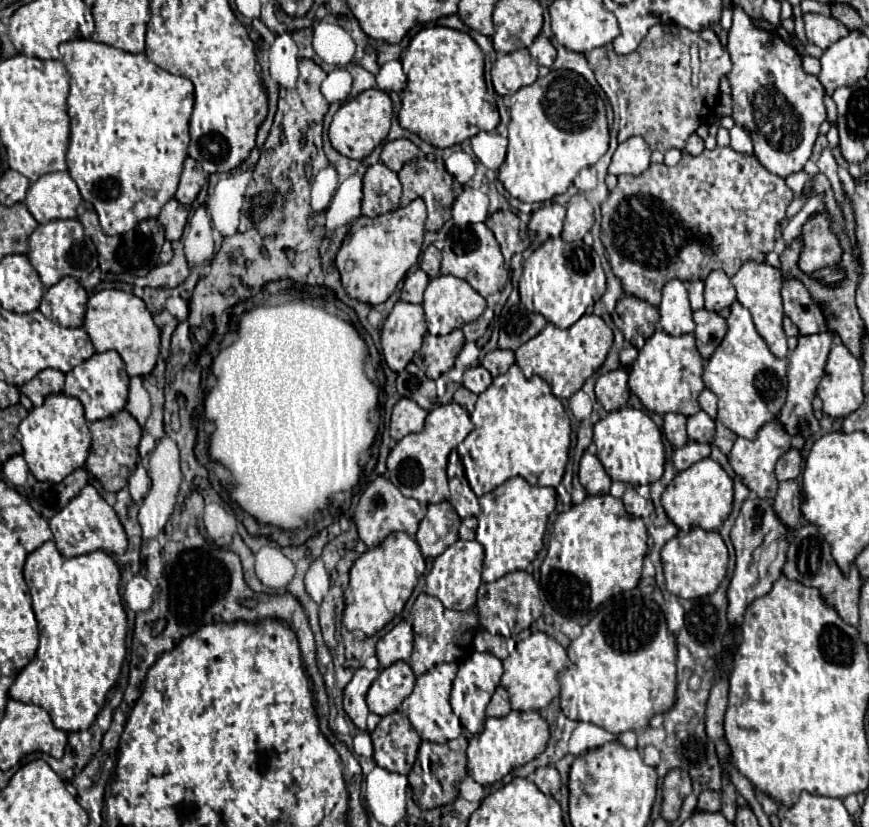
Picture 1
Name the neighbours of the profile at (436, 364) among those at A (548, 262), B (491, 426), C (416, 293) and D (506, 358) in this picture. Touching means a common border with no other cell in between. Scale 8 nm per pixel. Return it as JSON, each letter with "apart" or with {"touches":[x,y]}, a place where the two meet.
{"A":"apart","B":"apart","C":"apart","D":"apart"}

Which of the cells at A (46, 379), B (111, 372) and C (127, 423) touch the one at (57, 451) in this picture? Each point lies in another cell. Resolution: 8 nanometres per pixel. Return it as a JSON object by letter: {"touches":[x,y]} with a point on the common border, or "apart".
{"A":{"touches":[45,398]},"B":{"touches":[81,405]},"C":{"touches":[90,433]}}

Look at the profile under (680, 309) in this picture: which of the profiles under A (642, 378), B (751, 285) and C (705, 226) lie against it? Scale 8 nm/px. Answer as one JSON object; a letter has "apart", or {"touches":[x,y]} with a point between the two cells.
{"A":{"touches":[671,333]},"B":"apart","C":{"touches":[665,284]}}

